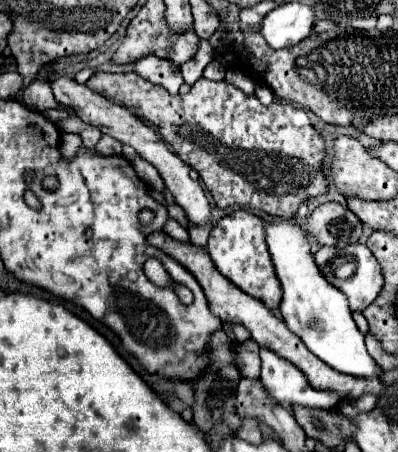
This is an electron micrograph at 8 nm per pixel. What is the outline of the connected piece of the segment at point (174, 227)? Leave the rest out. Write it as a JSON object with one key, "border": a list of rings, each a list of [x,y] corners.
{"border":[[[174,218],[168,220],[168,224],[166,224],[166,232],[168,232],[174,240],[178,240],[178,242],[184,242],[184,244],[190,242],[190,234],[188,234],[188,230],[182,228]]]}

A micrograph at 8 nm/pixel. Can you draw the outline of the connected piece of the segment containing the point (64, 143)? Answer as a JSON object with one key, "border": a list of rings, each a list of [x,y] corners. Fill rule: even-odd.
{"border":[[[62,132],[60,134],[60,150],[62,150],[64,158],[74,156],[74,152],[78,152],[80,146],[82,146],[80,134],[70,134],[70,132]]]}

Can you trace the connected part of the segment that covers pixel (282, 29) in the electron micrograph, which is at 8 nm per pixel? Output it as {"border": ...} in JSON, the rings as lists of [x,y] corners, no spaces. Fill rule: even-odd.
{"border":[[[288,2],[278,8],[274,8],[262,22],[262,36],[268,42],[268,46],[280,50],[280,48],[292,48],[310,34],[314,34],[314,10],[300,2]]]}

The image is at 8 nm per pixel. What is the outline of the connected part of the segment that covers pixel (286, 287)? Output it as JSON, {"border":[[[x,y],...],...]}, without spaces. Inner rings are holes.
{"border":[[[296,218],[284,222],[266,222],[266,242],[272,254],[276,274],[282,282],[284,298],[280,304],[280,312],[286,326],[296,332],[306,348],[330,368],[356,378],[380,376],[376,360],[368,354],[364,346],[364,336],[352,320],[346,296],[338,288],[328,284],[324,276],[320,276],[320,270],[316,270],[308,236],[300,228],[300,222]]]}

